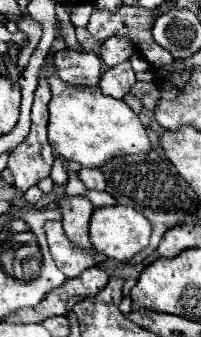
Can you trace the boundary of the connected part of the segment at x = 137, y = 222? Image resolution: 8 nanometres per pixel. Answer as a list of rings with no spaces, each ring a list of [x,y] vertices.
[[[115,204],[115,206],[107,206],[107,208],[95,208],[93,216],[91,216],[89,236],[91,236],[93,248],[99,254],[113,258],[113,260],[119,260],[119,262],[127,262],[149,246],[151,222],[143,214],[135,212],[131,206]]]

